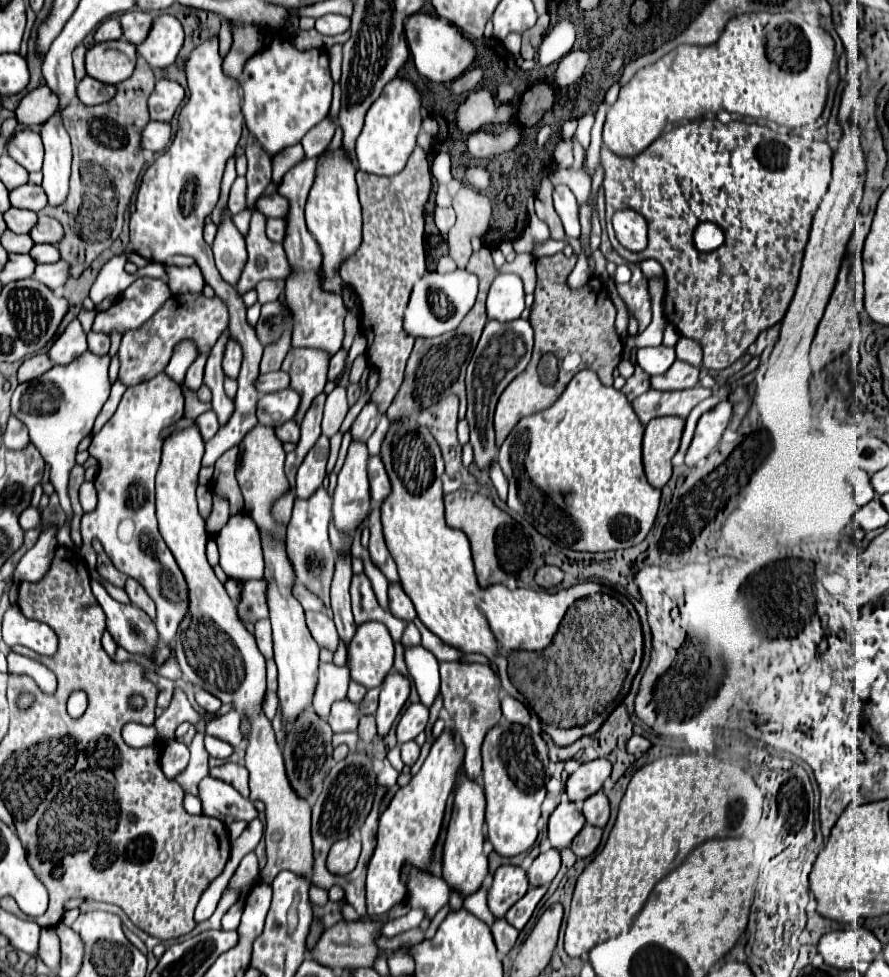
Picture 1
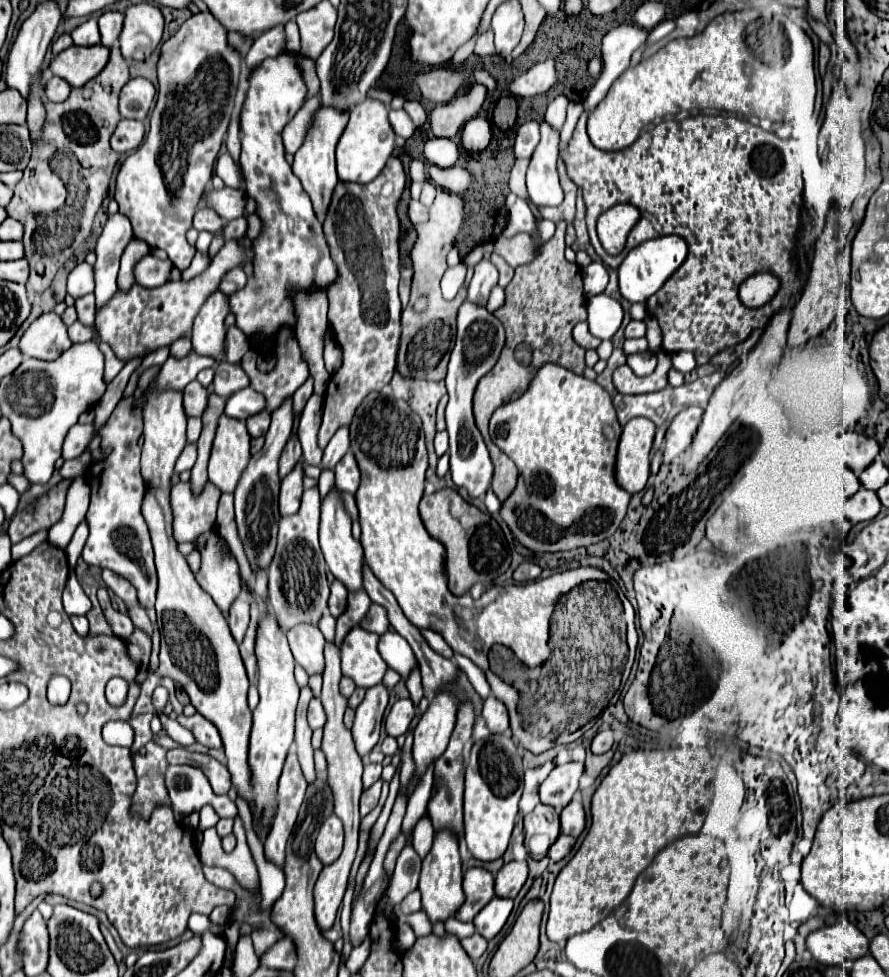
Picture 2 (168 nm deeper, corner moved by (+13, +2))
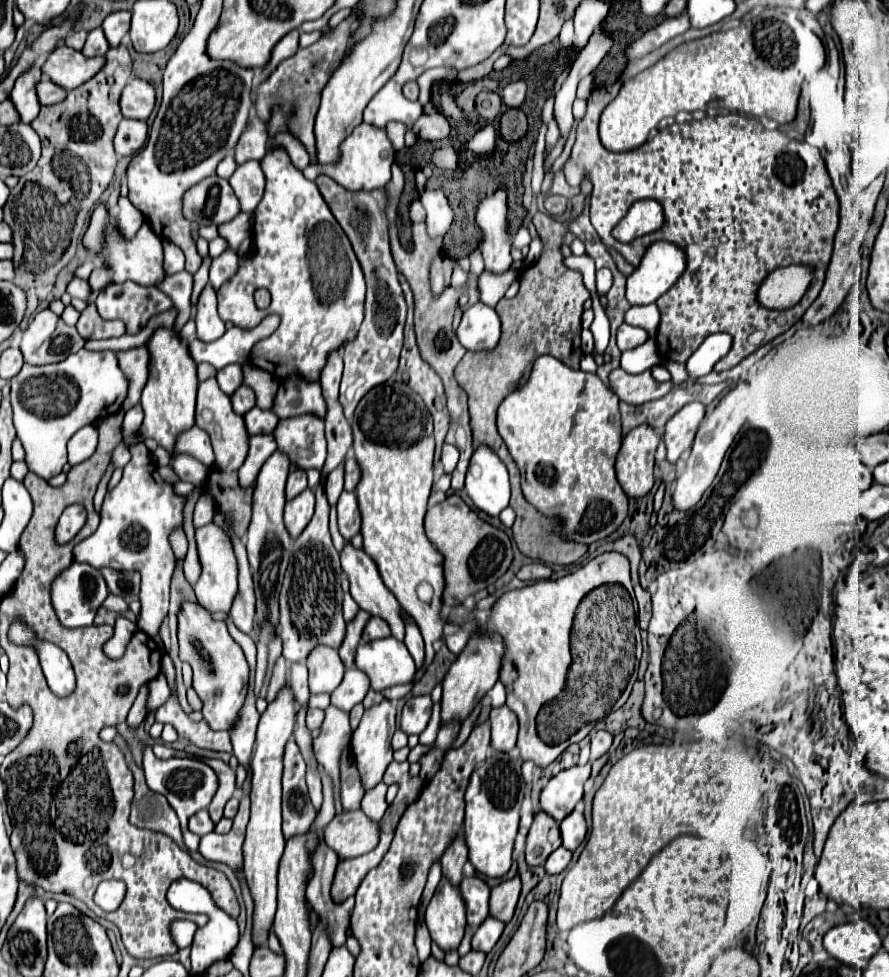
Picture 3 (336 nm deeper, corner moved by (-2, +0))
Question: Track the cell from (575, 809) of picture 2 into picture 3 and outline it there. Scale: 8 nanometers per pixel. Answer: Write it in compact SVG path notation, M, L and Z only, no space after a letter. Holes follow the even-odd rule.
M583 801L575 807L575 811L571 815L567 815L563 821L561 821L561 837L563 837L563 847L575 851L587 837L587 821L585 821L585 815L583 815Z

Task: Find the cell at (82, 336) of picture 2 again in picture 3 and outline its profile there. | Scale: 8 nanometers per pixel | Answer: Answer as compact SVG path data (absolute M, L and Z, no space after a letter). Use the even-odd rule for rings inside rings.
M91 303L77 321L77 331L85 339L111 339L125 333L121 321L105 321L99 317L95 305Z

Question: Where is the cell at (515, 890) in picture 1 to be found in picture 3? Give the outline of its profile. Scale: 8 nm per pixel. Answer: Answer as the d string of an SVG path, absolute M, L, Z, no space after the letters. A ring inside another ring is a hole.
M477 875L465 877L459 887L463 887L463 899L467 901L467 923L477 929L489 915L491 887Z

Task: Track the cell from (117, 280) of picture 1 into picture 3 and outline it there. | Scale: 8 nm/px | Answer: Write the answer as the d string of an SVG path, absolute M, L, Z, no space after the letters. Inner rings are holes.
M75 277L75 279L69 283L67 293L69 293L71 297L75 297L75 299L89 301L89 297L91 297L93 289L91 289L91 285L89 285L89 281L87 281L87 279L79 279L79 277Z

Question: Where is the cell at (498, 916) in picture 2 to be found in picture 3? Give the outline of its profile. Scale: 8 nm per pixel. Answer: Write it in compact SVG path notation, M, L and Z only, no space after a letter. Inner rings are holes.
M487 917L487 921L483 921L481 927L473 935L473 941L471 941L473 949L485 951L485 953L491 951L493 945L499 941L503 931L505 931L505 923L503 921L499 921L497 917Z

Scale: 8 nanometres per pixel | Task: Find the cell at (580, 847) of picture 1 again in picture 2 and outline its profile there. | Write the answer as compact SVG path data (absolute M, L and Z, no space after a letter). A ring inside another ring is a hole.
M560 835L560 837L556 839L556 843L548 849L550 861L560 861L560 859L564 859L564 857L570 853L570 849L572 849L574 843L576 843L576 839L572 839L572 837L568 837L568 835Z

